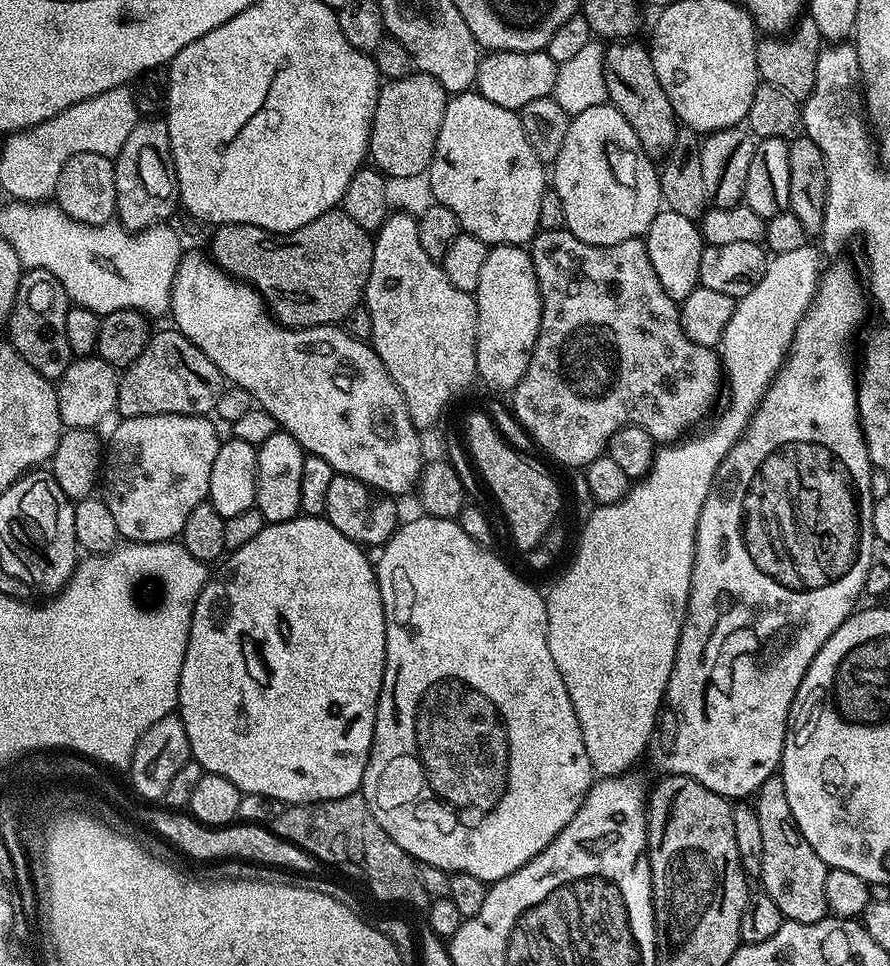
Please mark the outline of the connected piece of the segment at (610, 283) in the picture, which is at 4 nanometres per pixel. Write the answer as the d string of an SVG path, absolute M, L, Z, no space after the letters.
M546 228L532 237L530 251L540 287L540 337L532 351L530 366L526 366L526 374L522 374L518 386L510 393L512 399L510 411L534 444L537 444L546 455L553 456L558 463L580 470L590 462L594 462L594 458L605 455L608 439L622 425L636 424L642 430L649 432L652 439L657 442L679 441L689 431L687 428L715 402L716 395L719 392L721 395L722 365L719 355L713 349L700 346L698 342L688 338L682 330L677 301L672 300L662 290L662 282L658 282L658 274L654 274L654 266L650 266L650 258L643 239L618 242L614 246L594 246L574 238L574 234L570 231Z

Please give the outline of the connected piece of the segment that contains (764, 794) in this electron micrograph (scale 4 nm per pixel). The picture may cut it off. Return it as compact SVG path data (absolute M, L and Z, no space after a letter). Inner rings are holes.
M777 774L766 778L754 794L754 807L758 827L762 829L762 870L758 877L762 891L782 910L785 921L793 920L813 924L829 915L826 906L826 874L828 865L814 854L814 846L802 838L790 814L790 802L786 802L786 786Z

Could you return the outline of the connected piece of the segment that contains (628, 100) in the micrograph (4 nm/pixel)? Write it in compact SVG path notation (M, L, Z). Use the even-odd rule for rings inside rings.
M629 38L612 42L604 49L604 77L608 100L630 122L634 134L638 134L638 142L653 158L663 158L674 146L674 138L678 131L678 121L674 114L674 106L670 106L670 98L666 98L666 90L662 90L662 82L658 82L658 74L654 74L652 53L647 47L635 44Z

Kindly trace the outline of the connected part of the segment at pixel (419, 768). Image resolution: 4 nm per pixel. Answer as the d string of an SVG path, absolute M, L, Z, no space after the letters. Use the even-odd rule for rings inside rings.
M420 514L417 520L408 520L405 524L403 521L397 527L396 532L388 540L387 544L383 545L381 552L384 553L381 554L380 561L378 559L375 561L376 581L380 587L380 597L384 603L386 650L384 651L384 681L380 687L380 701L376 707L376 725L374 726L374 734L372 735L372 749L368 755L366 770L364 771L362 795L366 798L366 802L370 806L374 818L378 818L378 826L382 826L382 830L386 830L386 834L390 834L390 838L394 838L394 842L398 842L398 846L402 846L402 850L406 850L406 854L410 854L413 860L420 864L438 866L442 871L449 874L461 872L462 874L470 874L474 878L485 882L495 882L506 878L510 874L514 874L514 870L526 866L526 862L530 862L541 850L546 846L550 846L550 842L554 842L556 835L571 822L574 814L582 806L586 794L592 789L594 773L592 763L590 762L590 754L586 754L586 742L582 742L582 730L580 729L580 723L576 717L574 706L570 702L570 694L566 690L566 682L562 682L562 674L558 674L558 666L554 666L554 660L547 645L548 618L545 597L534 585L527 584L518 573L511 572L494 553L487 552L484 547L485 545L477 540L465 525L463 528L460 522Z

